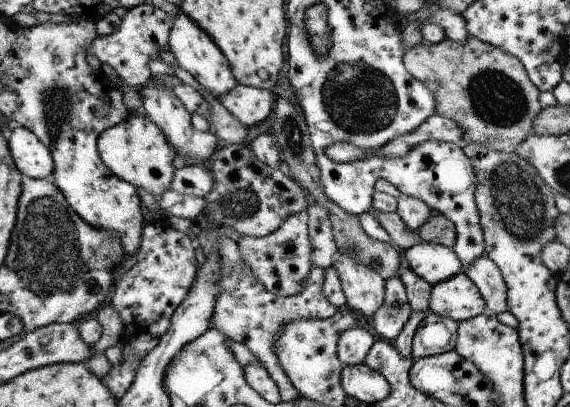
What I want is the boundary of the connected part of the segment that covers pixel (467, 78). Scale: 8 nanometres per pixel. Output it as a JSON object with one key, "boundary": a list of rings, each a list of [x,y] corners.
{"boundary":[[[468,35],[466,43],[458,43],[450,38],[444,38],[438,43],[423,41],[420,44],[416,44],[410,50],[408,50],[404,55],[405,67],[413,74],[413,78],[421,80],[422,83],[426,84],[426,87],[433,91],[433,94],[437,98],[437,114],[440,117],[446,117],[446,119],[452,119],[460,129],[462,129],[462,144],[477,143],[478,145],[485,145],[486,147],[493,148],[499,152],[515,153],[518,146],[533,133],[533,123],[537,115],[541,113],[542,107],[540,106],[540,101],[538,99],[541,90],[533,83],[529,78],[529,74],[525,69],[525,65],[521,60],[516,59],[514,55],[508,55],[506,51],[502,51],[500,47],[494,47],[490,43],[484,43],[481,39],[476,39],[472,35]]]}

